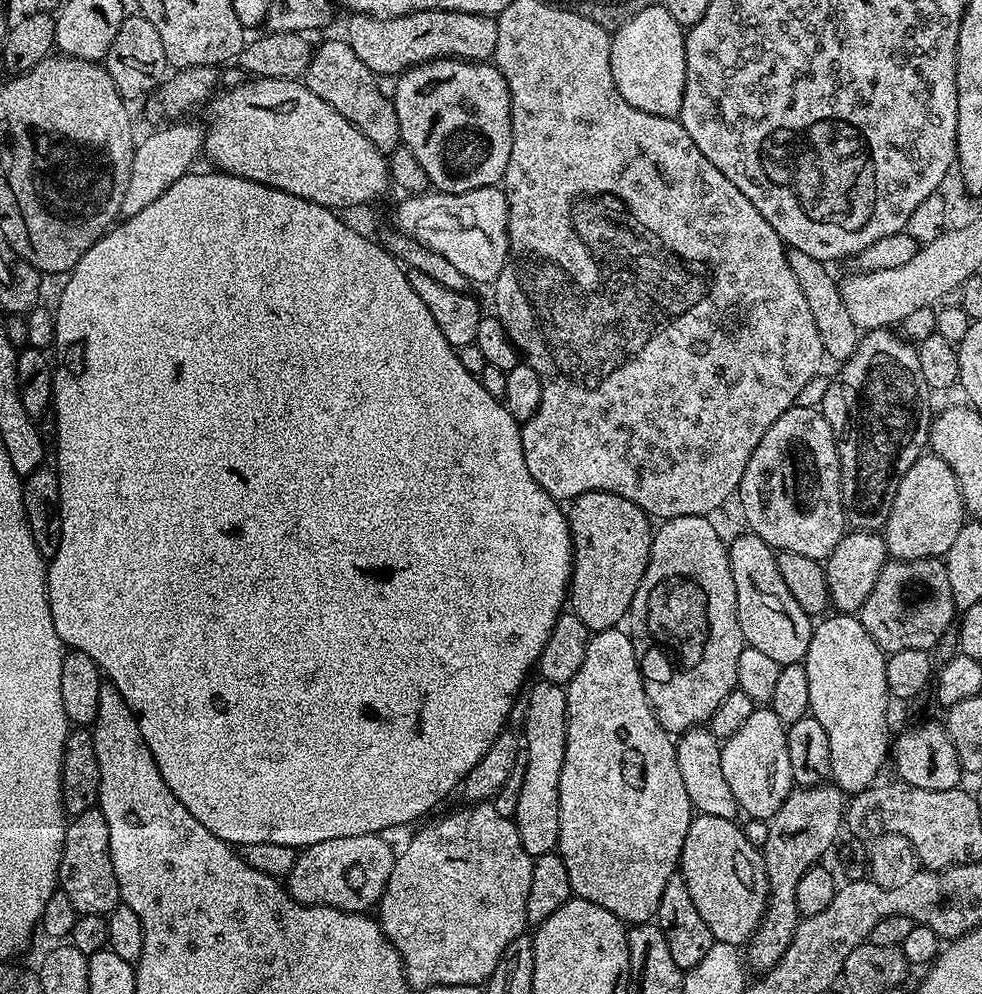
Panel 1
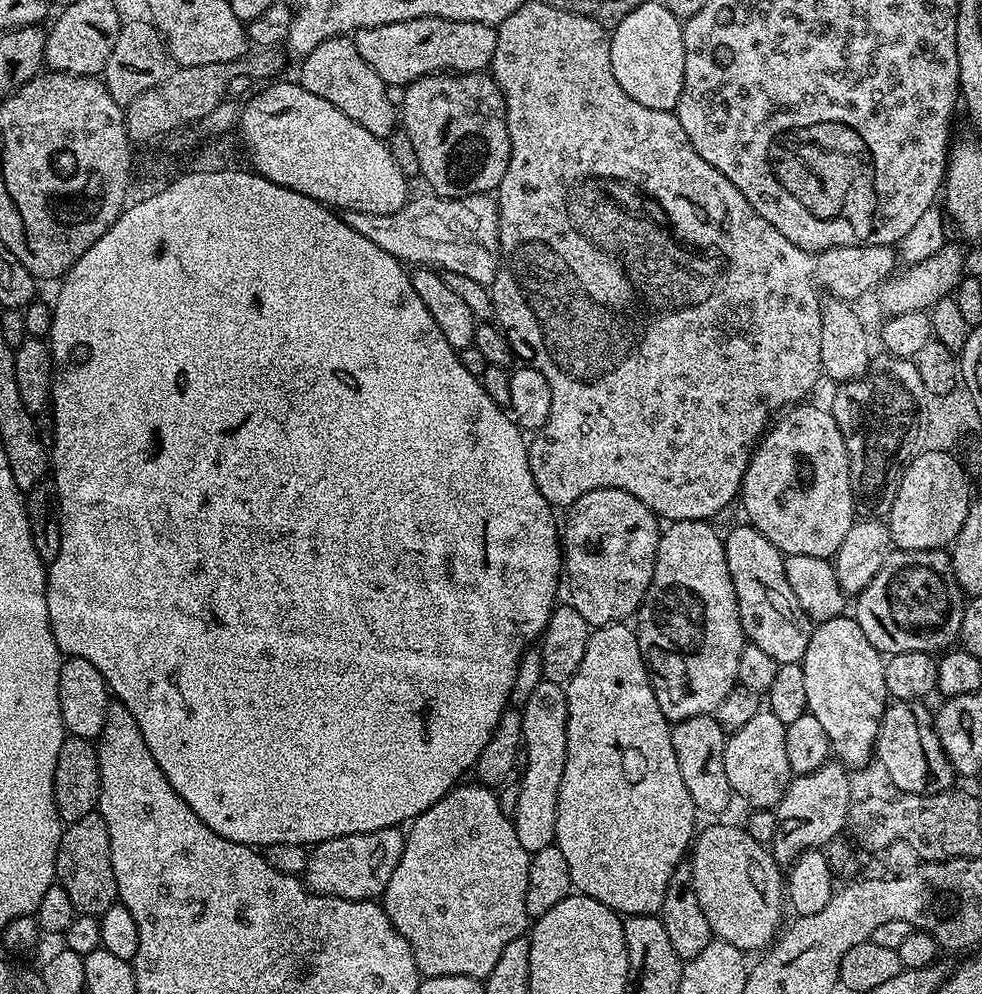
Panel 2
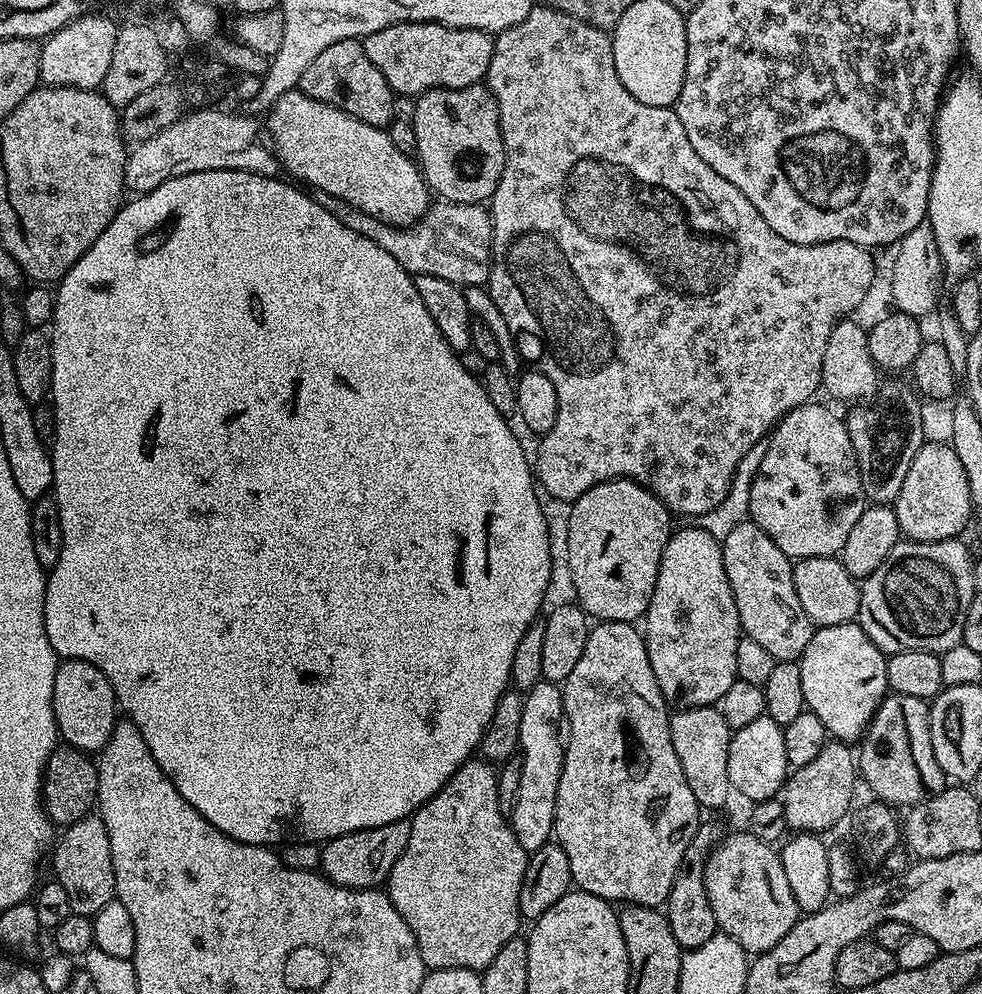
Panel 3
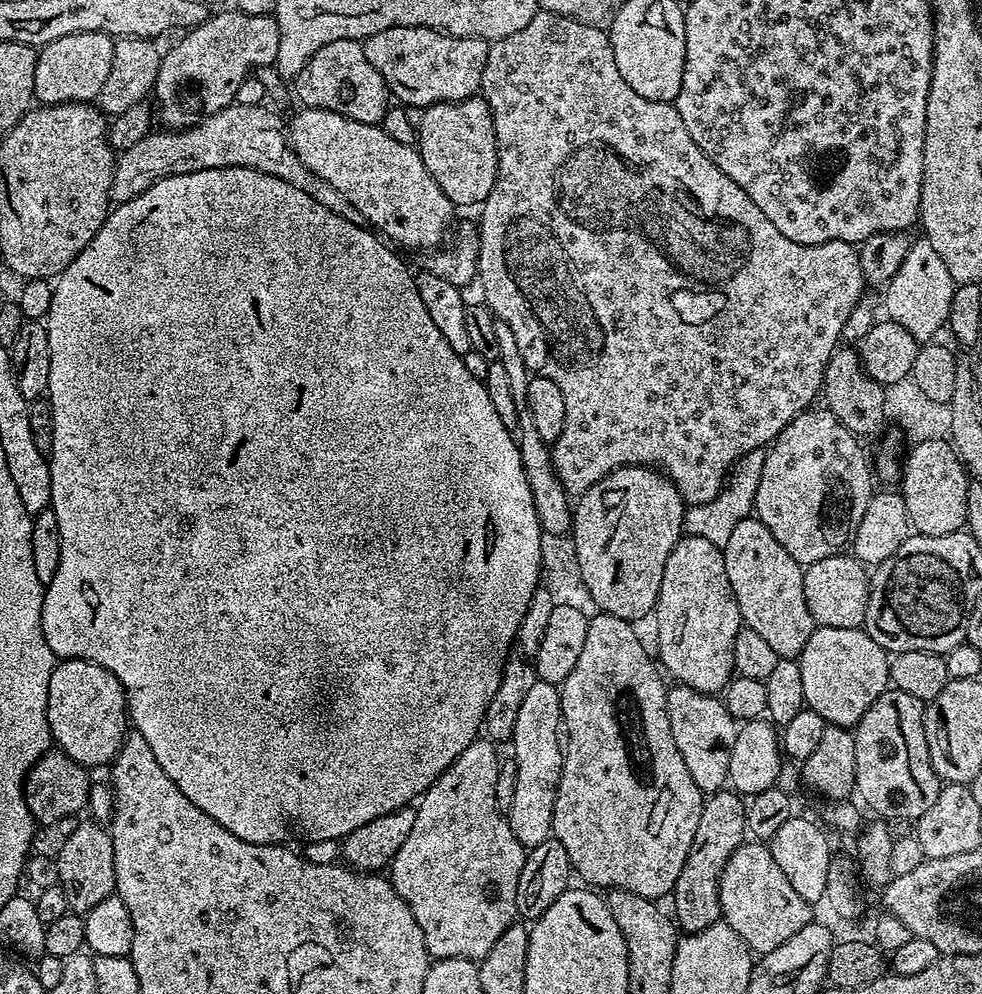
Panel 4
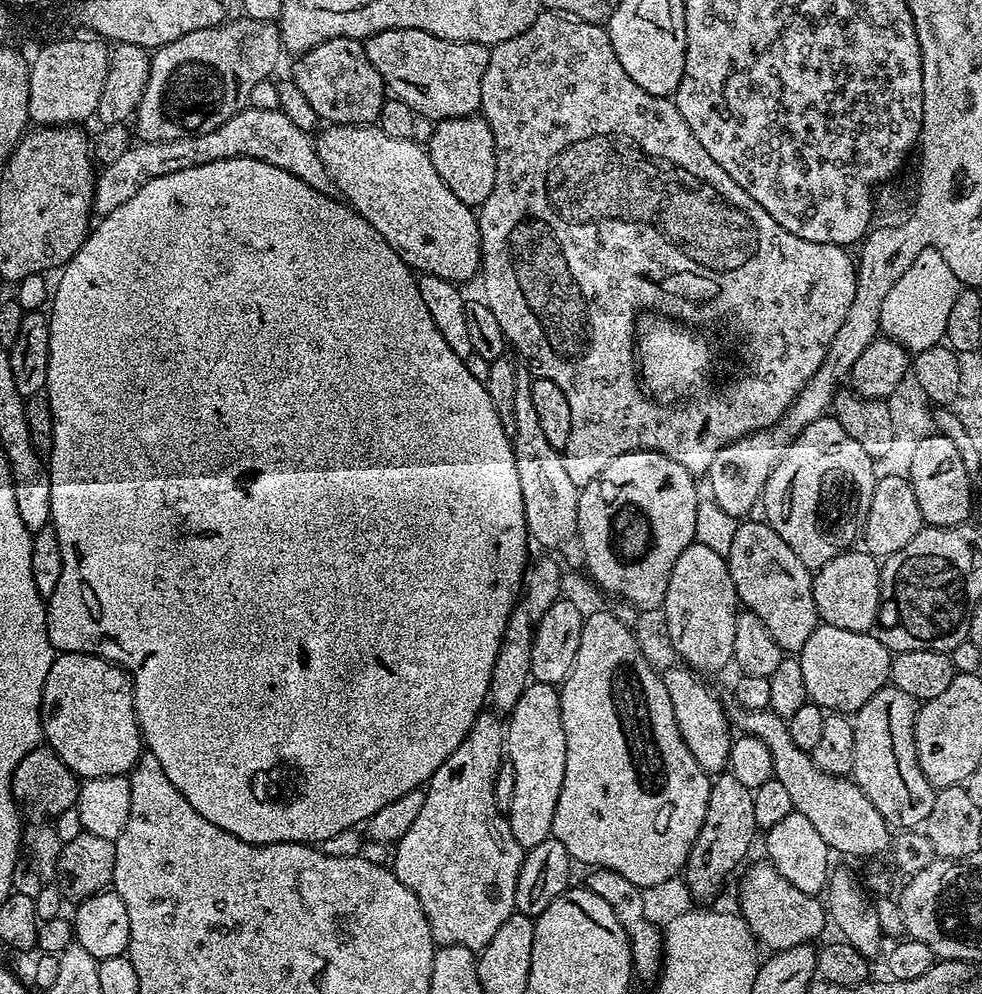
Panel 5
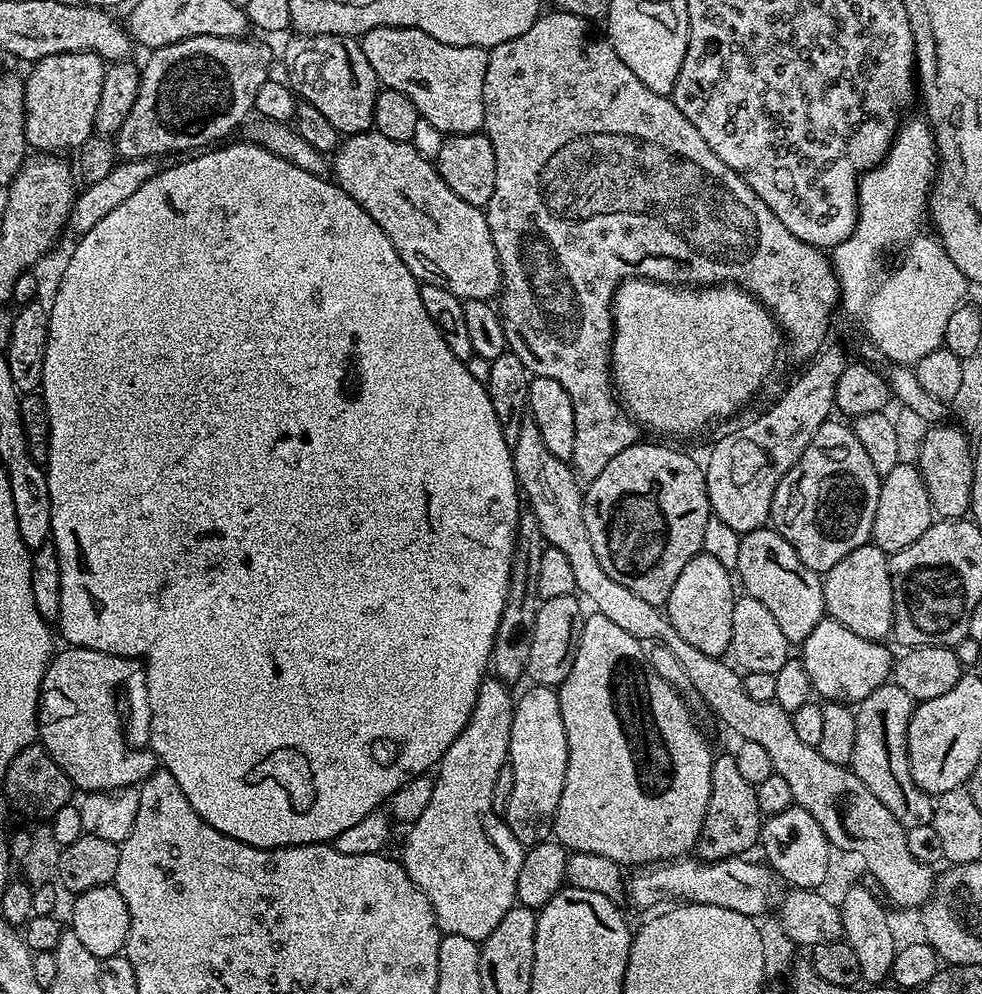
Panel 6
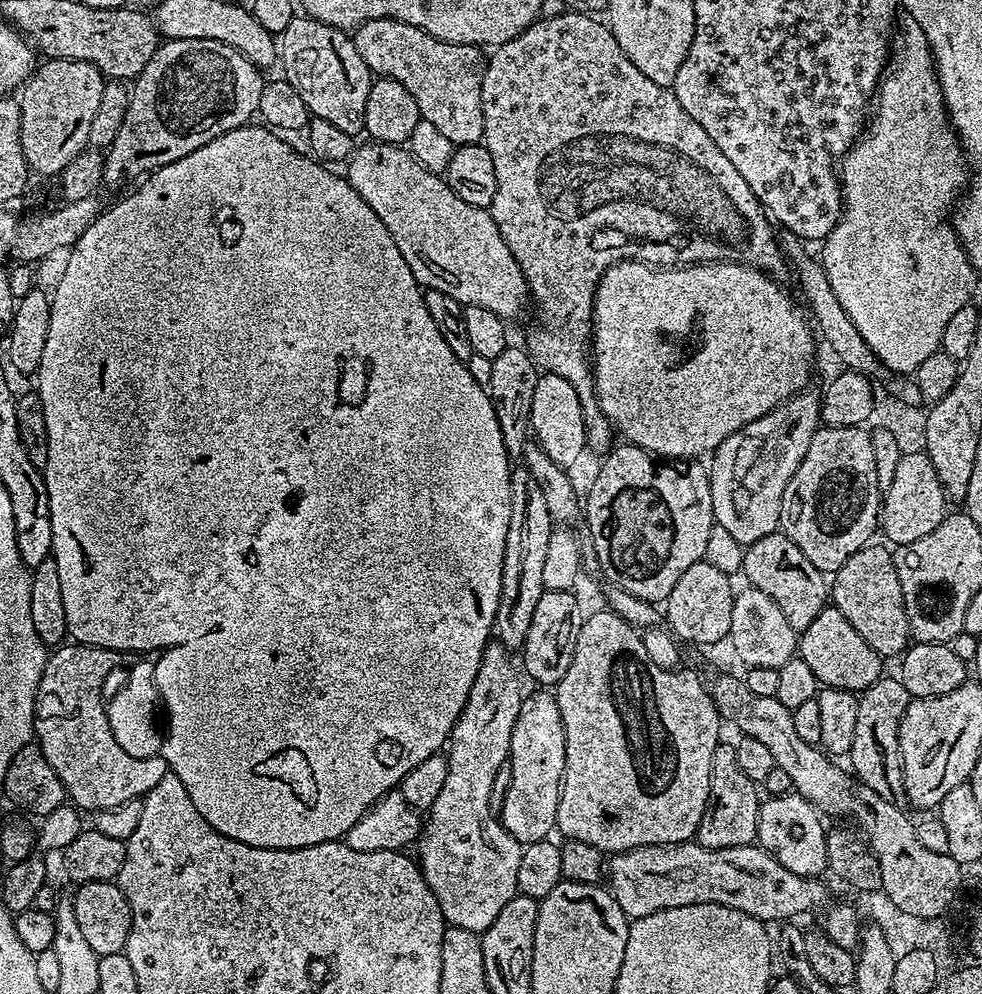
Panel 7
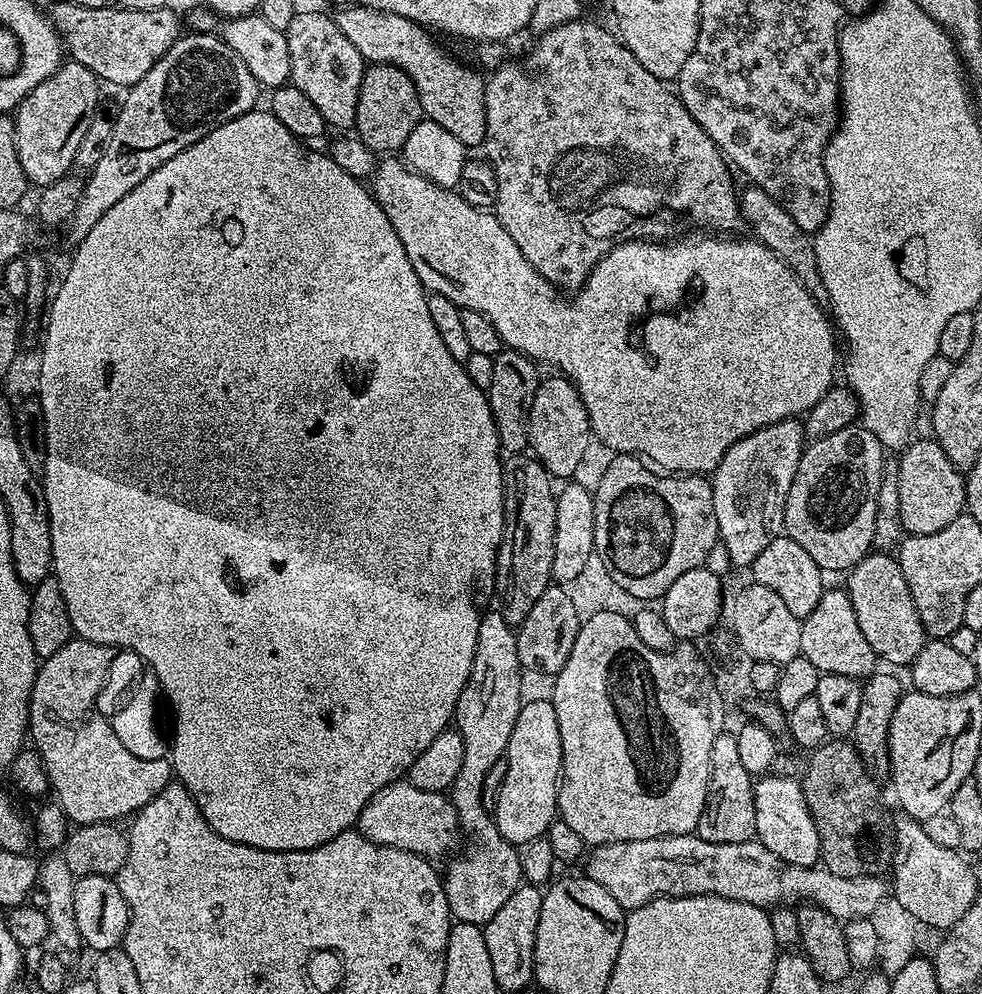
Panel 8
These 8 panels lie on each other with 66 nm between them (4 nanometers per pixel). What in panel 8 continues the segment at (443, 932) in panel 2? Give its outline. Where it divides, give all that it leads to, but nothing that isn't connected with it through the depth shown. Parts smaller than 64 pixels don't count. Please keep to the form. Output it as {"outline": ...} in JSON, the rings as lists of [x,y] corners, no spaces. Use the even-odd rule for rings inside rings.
{"outline":[[[499,610],[485,611],[478,626],[478,646],[474,650],[470,678],[458,698],[454,717],[455,731],[464,740],[464,753],[462,770],[458,770],[458,778],[454,778],[450,799],[459,815],[463,835],[468,835],[468,849],[447,861],[448,869],[443,869],[442,879],[448,909],[459,922],[488,924],[522,883],[517,845],[502,838],[483,800],[484,780],[491,767],[507,753],[514,722],[518,722],[522,703],[520,675],[522,669],[513,625],[502,618]]]}

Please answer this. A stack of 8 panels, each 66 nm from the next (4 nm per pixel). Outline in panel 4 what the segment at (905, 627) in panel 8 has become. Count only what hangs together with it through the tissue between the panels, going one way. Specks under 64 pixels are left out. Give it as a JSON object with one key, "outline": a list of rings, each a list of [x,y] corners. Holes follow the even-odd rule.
{"outline":[[[841,554],[822,558],[818,562],[807,565],[804,568],[802,578],[802,594],[806,594],[806,606],[812,615],[812,621],[821,628],[859,628],[866,618],[866,606],[868,605],[868,585],[870,572],[851,554]]]}

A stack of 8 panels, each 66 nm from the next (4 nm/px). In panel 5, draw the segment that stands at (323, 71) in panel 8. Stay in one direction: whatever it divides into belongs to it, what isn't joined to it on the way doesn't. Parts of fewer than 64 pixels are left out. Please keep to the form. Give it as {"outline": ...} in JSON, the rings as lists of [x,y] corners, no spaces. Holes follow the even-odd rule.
{"outline":[[[330,38],[309,52],[303,53],[296,64],[294,79],[302,95],[310,102],[321,121],[328,124],[375,125],[385,111],[384,79],[370,66],[363,43],[359,40]]]}

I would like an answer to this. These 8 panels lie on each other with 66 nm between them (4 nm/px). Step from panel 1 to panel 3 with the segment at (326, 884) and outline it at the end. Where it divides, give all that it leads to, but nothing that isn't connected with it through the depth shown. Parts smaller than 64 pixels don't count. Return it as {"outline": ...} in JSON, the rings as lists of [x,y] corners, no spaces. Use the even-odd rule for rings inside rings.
{"outline":[[[408,820],[342,834],[321,847],[319,871],[344,888],[380,888],[394,870],[402,850],[406,850],[406,842],[410,842]]]}

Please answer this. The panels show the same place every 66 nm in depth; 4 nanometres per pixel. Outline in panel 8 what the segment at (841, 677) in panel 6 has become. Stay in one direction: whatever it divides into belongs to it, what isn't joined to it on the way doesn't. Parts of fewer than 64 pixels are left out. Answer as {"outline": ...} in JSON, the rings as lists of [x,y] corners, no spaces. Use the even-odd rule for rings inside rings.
{"outline":[[[829,587],[822,594],[818,606],[802,620],[802,646],[800,655],[806,657],[822,674],[829,672],[835,676],[849,676],[855,680],[867,678],[877,671],[876,651],[866,642],[858,618],[854,618],[852,604],[843,587]]]}

